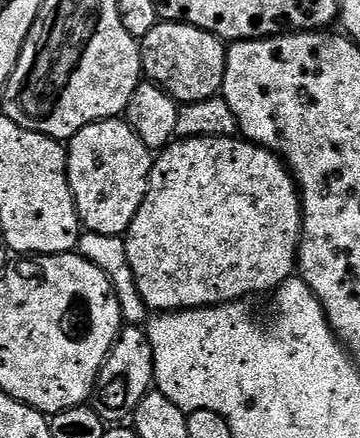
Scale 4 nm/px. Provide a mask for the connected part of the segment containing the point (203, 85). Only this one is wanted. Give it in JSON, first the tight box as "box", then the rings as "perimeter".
{"box":[139,22,227,105],"perimeter":[[[161,22],[153,30],[149,30],[147,36],[142,37],[139,53],[143,63],[143,76],[150,83],[164,88],[180,105],[201,102],[211,96],[220,95],[227,69],[227,48],[224,41],[217,39],[213,34],[195,28],[192,24]]]}

